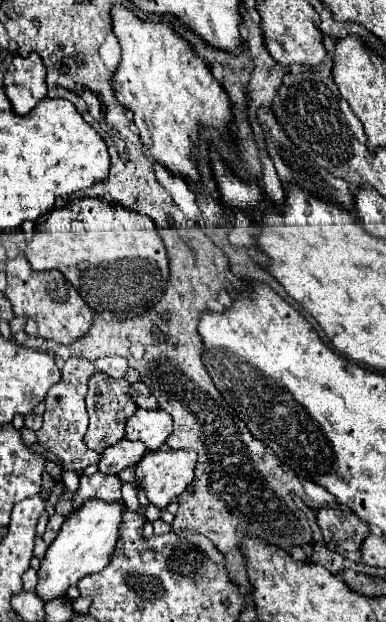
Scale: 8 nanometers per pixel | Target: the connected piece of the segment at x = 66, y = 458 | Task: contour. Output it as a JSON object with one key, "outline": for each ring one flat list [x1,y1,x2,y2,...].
{"outline":[[108,356,108,358,96,358,96,360,88,360,88,358,68,358,62,364,62,380,52,386,46,394,46,412,44,412,44,426,36,432,38,434,38,442,42,446,46,446,48,452,60,456,62,466,66,470,84,470,90,464,98,464,100,454,90,450,82,438,86,434,88,428,88,412,84,412,84,398,86,398,86,390,88,390,88,380,92,374,102,372,110,378,122,378,128,370,128,360,120,358,120,356]]}

